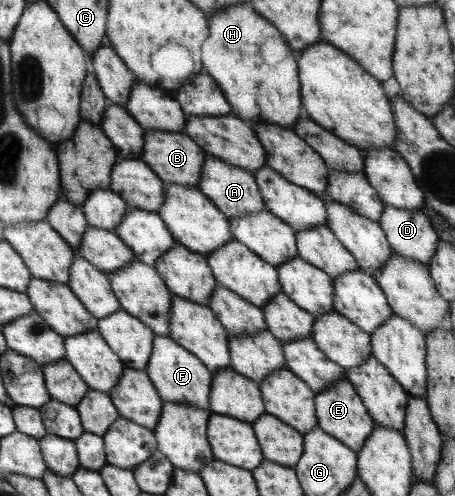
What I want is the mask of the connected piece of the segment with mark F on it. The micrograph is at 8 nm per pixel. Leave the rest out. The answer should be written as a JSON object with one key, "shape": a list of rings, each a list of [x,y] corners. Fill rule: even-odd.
{"shape":[[[154,335],[145,372],[162,402],[174,402],[210,411],[208,398],[213,374],[201,364],[196,356],[181,348],[173,342],[173,339],[168,336]]]}

